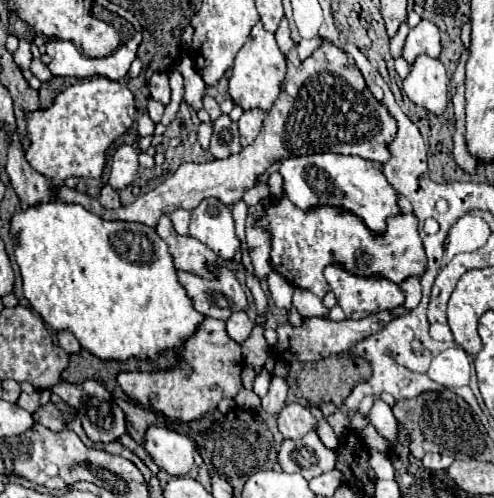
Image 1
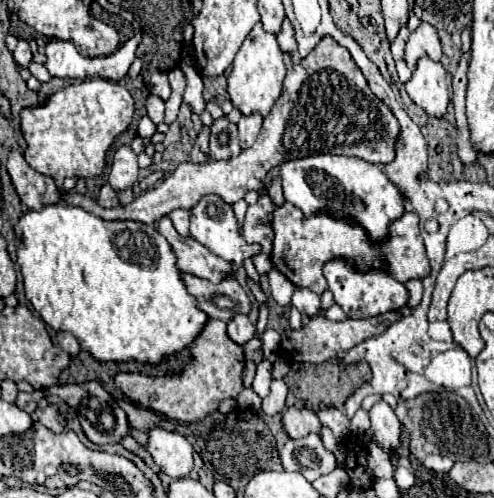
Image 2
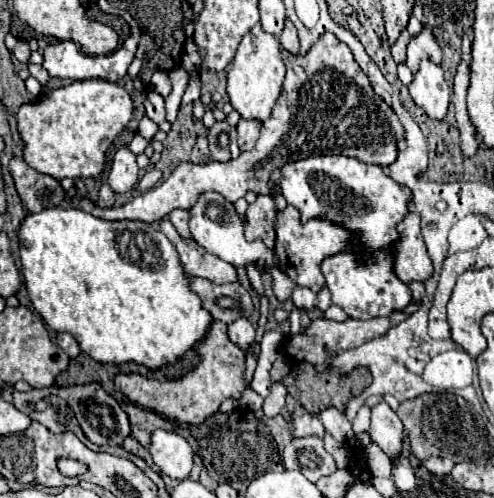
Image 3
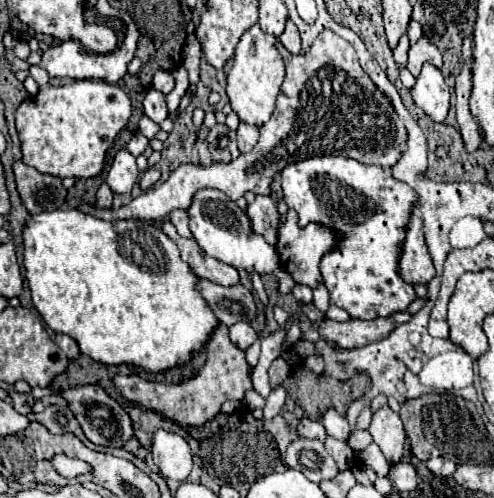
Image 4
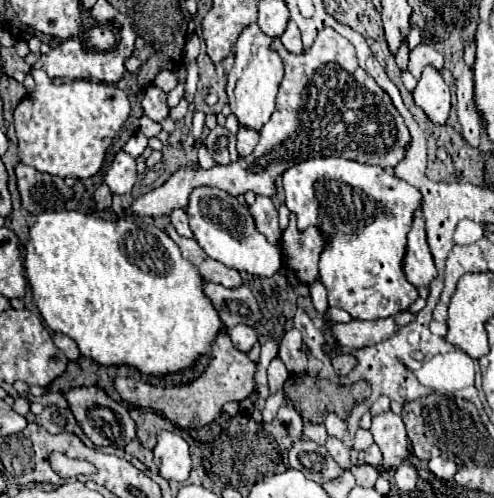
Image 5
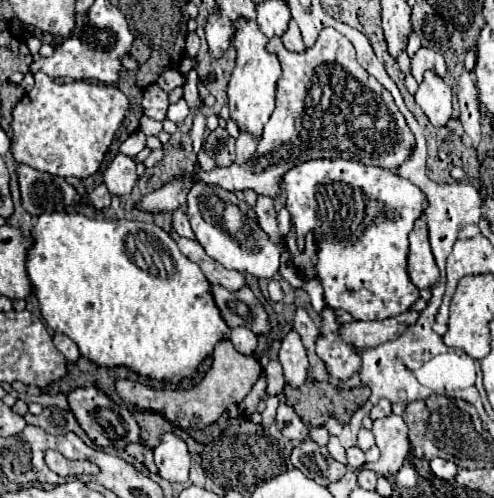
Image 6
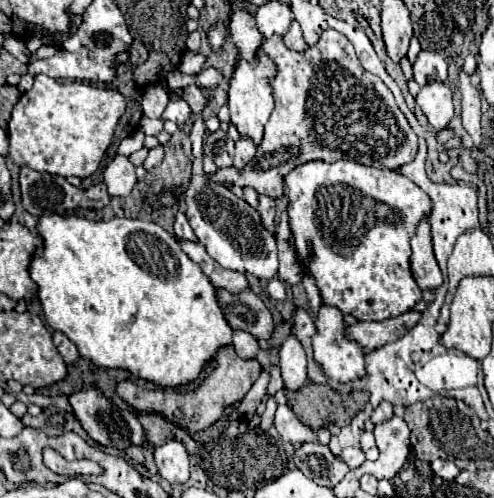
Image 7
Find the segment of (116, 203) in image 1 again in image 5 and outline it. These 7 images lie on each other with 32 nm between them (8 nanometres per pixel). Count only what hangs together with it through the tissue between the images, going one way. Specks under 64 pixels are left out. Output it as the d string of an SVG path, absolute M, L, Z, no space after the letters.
M100 184L96 188L96 192L94 192L92 198L96 202L96 210L108 210L110 204L112 204L112 194L110 194L110 190L108 190L106 184Z

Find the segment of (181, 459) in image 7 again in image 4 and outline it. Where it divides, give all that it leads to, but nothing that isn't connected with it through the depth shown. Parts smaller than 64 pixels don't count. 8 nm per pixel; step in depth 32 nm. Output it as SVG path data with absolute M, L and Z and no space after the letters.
M158 430L154 434L152 456L154 456L154 464L160 468L160 474L164 478L184 482L192 470L190 446L182 436L174 432Z

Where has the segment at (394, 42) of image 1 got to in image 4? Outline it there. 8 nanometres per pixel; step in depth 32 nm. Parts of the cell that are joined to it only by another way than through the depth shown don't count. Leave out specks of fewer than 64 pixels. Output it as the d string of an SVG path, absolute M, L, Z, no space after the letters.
M404 34L404 36L400 38L400 42L398 42L398 46L394 48L394 60L396 60L396 64L398 64L400 68L404 68L406 62L408 62L408 48L410 48L408 36Z

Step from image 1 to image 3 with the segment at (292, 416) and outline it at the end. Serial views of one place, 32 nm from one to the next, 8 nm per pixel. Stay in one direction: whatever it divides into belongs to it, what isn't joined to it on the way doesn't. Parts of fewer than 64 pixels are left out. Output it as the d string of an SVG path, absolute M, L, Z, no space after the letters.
M290 412L288 414L288 422L292 424L292 430L294 430L294 436L302 438L302 436L318 436L318 438L324 438L324 426L320 422L318 416L312 416L308 412Z

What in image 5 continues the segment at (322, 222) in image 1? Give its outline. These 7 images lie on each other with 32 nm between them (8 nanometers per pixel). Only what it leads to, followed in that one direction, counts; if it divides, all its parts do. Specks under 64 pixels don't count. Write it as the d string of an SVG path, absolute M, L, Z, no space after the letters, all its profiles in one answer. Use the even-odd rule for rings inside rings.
M290 214L288 230L282 234L282 240L280 240L280 248L284 254L284 266L292 270L302 284L312 284L314 280L318 280L318 258L320 258L324 244L326 244L326 238L318 232L318 228L308 228L306 232L298 232L294 214ZM416 214L412 230L408 234L408 252L404 256L404 272L406 278L416 286L416 288L428 288L432 280L438 276L428 242L426 242L426 232L424 232L424 216Z

